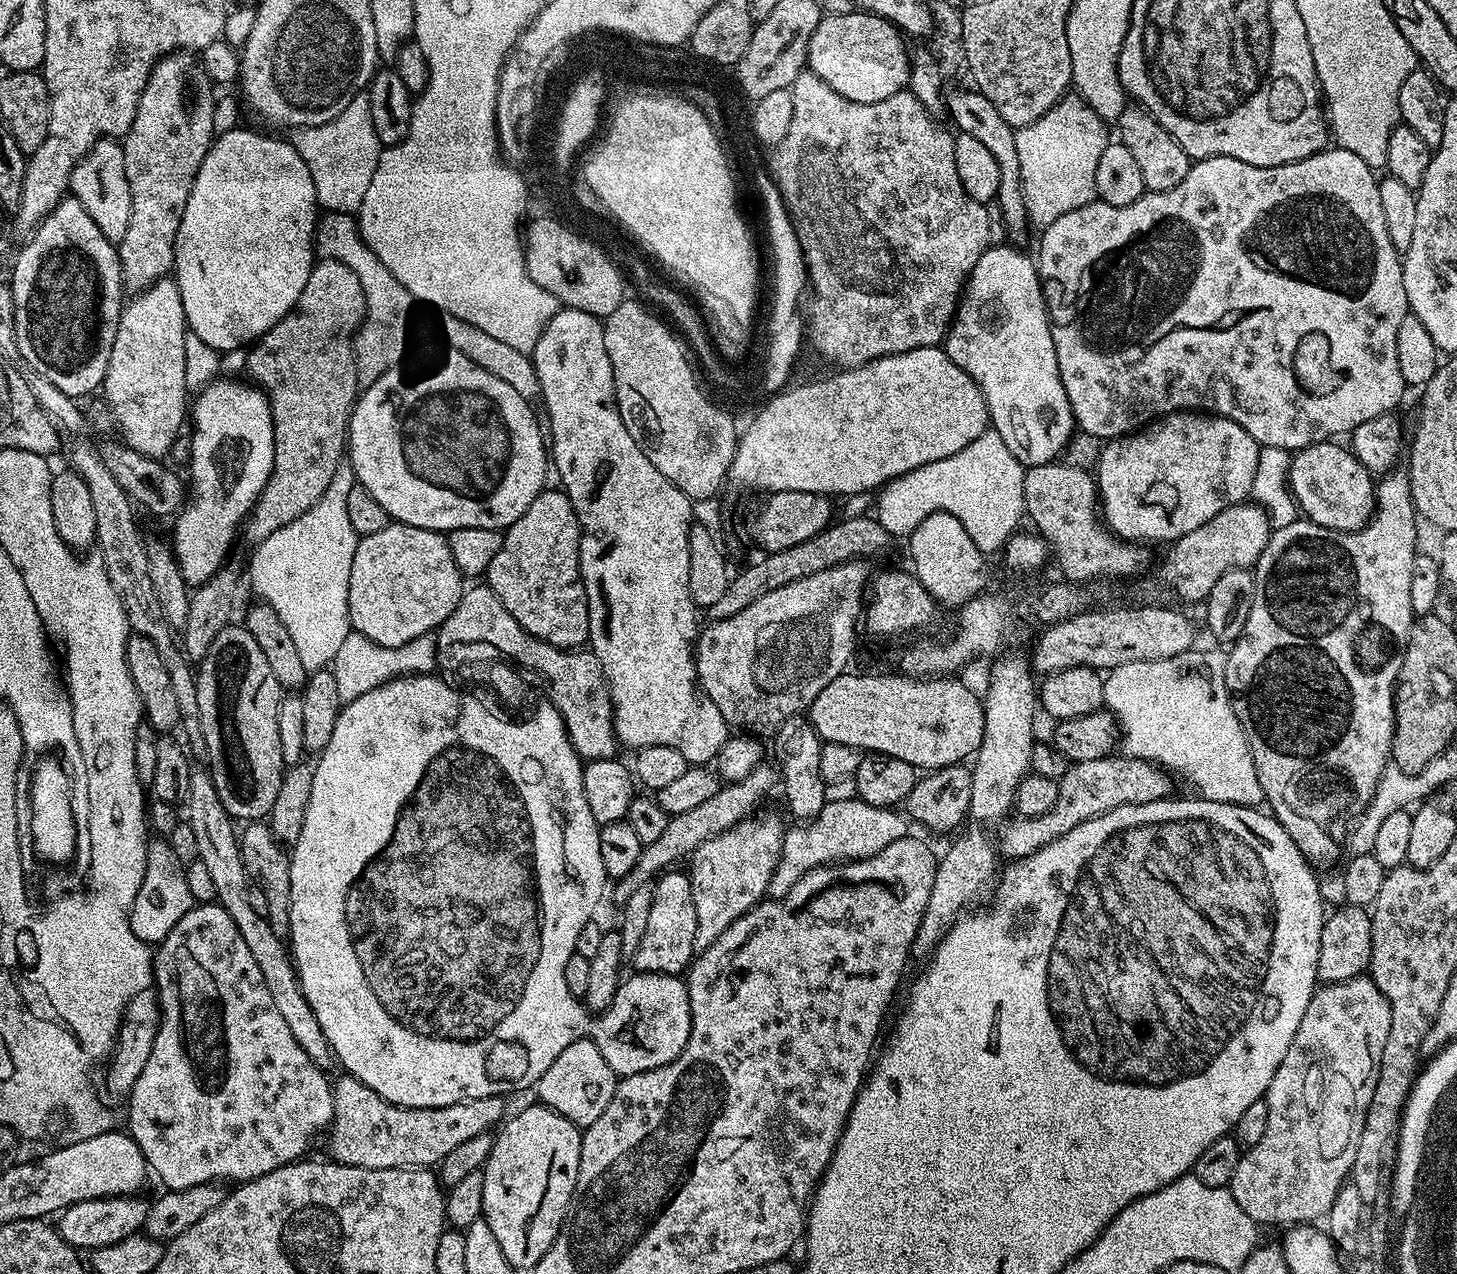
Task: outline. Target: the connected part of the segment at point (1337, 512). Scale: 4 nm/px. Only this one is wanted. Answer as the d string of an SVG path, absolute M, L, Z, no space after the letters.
M1325 442L1312 444L1308 448L1299 449L1292 457L1288 487L1292 489L1292 496L1296 499L1299 511L1318 526L1326 526L1335 532L1356 532L1363 528L1372 518L1376 510L1376 484L1373 473L1358 462L1358 458L1340 442Z

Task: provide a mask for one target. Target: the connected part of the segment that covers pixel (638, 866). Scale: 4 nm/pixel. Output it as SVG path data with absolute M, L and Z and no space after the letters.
M763 762L750 772L746 778L723 785L718 793L699 806L694 806L691 810L686 810L683 814L669 817L664 833L657 841L645 845L639 854L638 862L634 864L634 869L629 874L619 877L615 881L614 894L618 900L630 898L635 890L642 885L651 883L660 873L682 858L691 857L694 849L710 838L717 837L718 834L739 824L747 819L750 813L780 782L779 769L770 762Z

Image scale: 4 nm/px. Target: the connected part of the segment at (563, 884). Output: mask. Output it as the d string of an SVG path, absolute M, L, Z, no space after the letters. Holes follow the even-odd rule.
M429 674L429 675L407 675L407 676L399 676L399 677L397 677L397 678L396 678L396 679L391 679L391 680L389 680L389 681L388 681L388 683L386 683L386 684L382 684L382 685L378 685L378 686L377 686L377 688L376 688L376 689L372 689L372 690L370 690L370 692L369 692L369 693L366 693L366 694L362 694L362 696L361 696L361 697L358 697L358 698L354 698L354 699L353 699L353 700L352 700L352 701L350 701L350 702L348 702L348 703L345 703L345 704L344 704L344 705L343 705L343 707L341 707L341 709L340 709L340 713L339 713L339 714L338 714L338 722L334 722L334 734L333 734L333 736L332 736L332 737L330 737L330 742L329 742L329 743L328 743L328 745L327 745L327 746L326 746L326 747L324 747L324 750L323 750L323 752L321 752L321 753L319 753L319 756L318 756L318 759L317 759L317 760L320 760L320 761L318 761L318 762L317 762L317 761L315 761L315 764L314 764L314 767L315 767L315 769L316 769L316 773L315 773L315 774L314 774L314 790L310 790L310 806L306 806L306 822L302 822L302 834L298 834L298 842L297 842L297 843L296 843L296 844L293 844L293 845L291 845L291 848L290 848L290 859L291 859L291 861L292 861L292 865L291 865L291 866L290 866L290 900L291 900L291 926L290 926L290 928L289 928L289 935L290 935L290 941L291 941L291 940L292 940L292 944L291 944L291 942L290 942L290 955L291 955L291 957L292 957L292 959L293 959L293 961L294 961L294 965L295 965L295 968L296 968L296 971L297 971L297 973L298 973L298 975L299 975L299 977L300 977L300 988L301 988L301 990L303 990L303 992L304 992L304 997L305 997L305 998L306 998L306 1002L310 1002L310 1010L314 1010L314 1014L315 1014L315 1015L316 1015L316 1017L317 1017L317 1018L318 1018L318 1026L322 1026L322 1034L326 1034L326 1038L327 1038L327 1039L328 1039L328 1045L329 1045L329 1046L330 1046L330 1047L331 1047L331 1048L332 1048L332 1054L333 1054L333 1057L335 1057L335 1059L336 1059L336 1060L337 1060L337 1061L338 1061L338 1064L341 1064L341 1066L342 1066L342 1067L344 1067L344 1069L343 1069L343 1071L344 1071L344 1072L345 1072L345 1073L347 1073L347 1075L350 1075L350 1076L353 1076L353 1077L354 1077L354 1078L358 1078L358 1079L359 1079L359 1080L361 1080L361 1082L362 1082L362 1083L364 1083L364 1084L365 1084L365 1085L366 1085L366 1086L370 1086L370 1090L374 1090L374 1091L375 1091L375 1092L376 1092L376 1093L377 1093L377 1094L379 1094L379 1095L380 1095L380 1096L381 1096L381 1097L382 1097L382 1098L386 1098L386 1102L390 1102L390 1103L391 1103L391 1104L397 1104L397 1105L398 1105L398 1106L402 1106L402 1107L403 1107L403 1108L441 1108L441 1107L442 1107L442 1106L454 1106L454 1105L455 1105L455 1104L457 1104L457 1103L458 1103L458 1102L462 1102L462 1101L463 1101L463 1100L477 1100L477 1099L478 1099L478 1098L486 1098L486 1097L487 1097L487 1096L504 1096L504 1095L505 1095L505 1094L509 1094L509 1093L508 1093L508 1092L512 1092L512 1091L514 1091L514 1090L515 1090L515 1088L528 1088L528 1089L531 1089L531 1088L532 1088L532 1087L533 1087L533 1085L535 1085L535 1083L536 1083L536 1081L537 1081L537 1079L538 1079L538 1067L537 1067L537 1068L536 1068L536 1060L540 1060L540 1059L542 1059L542 1060L541 1060L541 1061L543 1061L543 1060L544 1060L544 1059L545 1059L545 1058L551 1058L551 1057L553 1057L553 1056L555 1056L555 1055L556 1055L556 1053L557 1053L557 1052L560 1052L560 1051L561 1051L561 1050L563 1050L563 1049L564 1049L564 1045L566 1045L566 1044L569 1044L569 1043L570 1043L570 1042L574 1042L574 1041L575 1041L575 1040L586 1040L586 1039L587 1039L587 1040L592 1040L592 1041L593 1041L593 1042L594 1042L594 1044L595 1044L595 1045L596 1045L596 1046L598 1046L598 1050L599 1050L599 1053L600 1053L600 1054L602 1054L602 1058L605 1058L605 1060L606 1060L606 1064L607 1064L607 1065L608 1065L608 1066L610 1066L610 1068L611 1068L611 1069L612 1069L612 1070L614 1070L614 1071L615 1071L615 1072L616 1072L616 1074L617 1074L617 1075L618 1075L618 1076L619 1076L619 1077L622 1077L622 1078L623 1078L623 1077L626 1077L626 1076L629 1076L629 1075L630 1075L630 1074L636 1074L636 1073L644 1073L644 1072L645 1072L645 1071L646 1071L646 1070L650 1070L650 1069L657 1069L657 1068L658 1068L658 1066L662 1066L662 1065L666 1065L666 1064L668 1064L668 1063L669 1063L669 1062L670 1062L670 1061L673 1061L673 1060L674 1060L674 1058L676 1058L676 1057L677 1057L677 1056L678 1056L678 1054L680 1054L680 1053L681 1053L681 1052L682 1052L682 1050L683 1050L683 1049L684 1049L684 1048L685 1048L685 1044L686 1044L686 1042L687 1042L687 1041L688 1041L688 1040L689 1040L689 1032L690 1032L690 1026L691 1026L691 1025L692 1025L692 1015L691 1015L691 1014L690 1014L690 1004L689 1004L689 994L688 994L688 988L687 988L687 983L686 983L686 982L685 982L685 981L684 981L684 980L683 980L683 979L682 979L682 978L681 978L681 977L677 977L677 976L670 976L670 975L666 975L666 974L664 974L664 973L637 973L637 972L636 972L636 973L633 973L633 974L632 974L632 977L630 977L630 978L629 978L629 979L628 979L628 977L627 977L627 978L626 978L626 979L625 979L625 980L624 980L624 981L621 981L621 984L620 984L620 985L619 985L619 987L618 987L618 990L617 990L617 992L616 992L616 994L615 994L615 996L614 996L614 998L613 998L613 1000L612 1000L612 1002L611 1002L611 1004L610 1004L610 1006L609 1006L609 1007L608 1007L608 1008L607 1008L607 1009L605 1009L605 1010L603 1010L603 1011L601 1011L601 1012L600 1012L600 1013L594 1013L594 1012L587 1012L587 1011L584 1011L584 1010L582 1010L582 1004L581 1004L581 1001L580 1001L580 1000L579 1000L579 999L577 999L577 997L575 997L575 996L572 996L572 995L571 995L571 994L570 994L570 990L566 990L566 962L570 962L570 958L571 958L571 957L572 957L572 956L574 956L574 955L576 955L576 943L577 943L577 942L578 942L578 933L579 933L579 932L581 932L581 930L582 930L582 926L586 926L586 922L590 922L590 921L591 921L591 920L593 920L593 919L594 919L594 913L592 913L592 911L594 911L594 910L595 910L595 908L596 908L596 896L600 896L600 895L602 895L602 894L603 894L603 892L604 892L604 883L606 883L606 877L605 877L605 874L604 874L604 867L603 867L603 866L602 866L602 850L601 850L601 849L600 849L600 830L601 830L601 825L599 825L599 824L597 824L597 823L596 823L596 819L595 819L595 818L594 818L594 814L590 814L590 806L589 806L589 805L588 805L588 803L586 803L586 790L582 790L582 774L583 774L583 773L584 773L584 764L583 764L583 763L582 763L582 761L581 761L581 758L580 758L580 755L579 755L579 754L577 754L577 753L576 753L576 751L575 751L575 750L574 750L574 746L573 746L573 745L572 745L572 743L571 743L571 742L570 742L570 738L569 738L569 737L568 737L568 731L567 731L567 730L566 730L566 726L565 726L565 725L564 725L564 719L563 719L563 718L562 718L562 714L558 714L558 710L557 710L557 709L556 709L556 708L555 708L555 706L553 706L553 704L552 704L552 703L550 703L550 702L544 702L544 703L541 703L541 704L540 704L540 705L539 705L539 707L537 707L537 708L540 708L540 707L541 707L541 708L540 708L540 709L538 709L538 710L537 710L537 712L536 712L536 713L534 713L534 714L533 714L533 716L532 716L532 717L530 717L530 718L529 718L529 720L520 720L520 721L518 721L518 722L517 722L517 724L515 724L515 722L514 722L514 721L512 721L512 720L503 720L503 718L502 718L502 717L500 717L500 716L495 716L495 714L494 714L494 713L492 713L492 712L491 712L491 710L490 710L490 709L488 709L488 708L487 708L487 706L486 706L486 705L484 705L484 704L483 704L483 702L482 702L482 701L480 701L480 700L479 700L479 698L478 698L478 697L476 697L476 696L471 696L471 694L470 694L470 693L468 693L468 692L455 692L455 690L454 690L454 689L452 689L452 688L451 688L451 686L450 686L450 685L448 685L448 684L447 684L447 682L448 682L448 683L449 683L449 681L448 681L448 680L447 680L447 679L444 679L444 680L445 680L445 681L444 681L444 680L439 680L439 678L438 678L438 677L437 677L437 676L438 676L438 675L436 675L436 674ZM543 968L548 968L548 980L543 980L543 978L542 978L542 977L540 977L540 971L542 971L542 970L543 970Z

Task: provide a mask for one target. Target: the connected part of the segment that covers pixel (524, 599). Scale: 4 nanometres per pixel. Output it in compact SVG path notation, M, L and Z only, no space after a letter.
M563 490L540 492L538 498L530 502L526 514L504 532L502 550L498 550L494 562L490 562L486 584L534 638L542 638L556 648L573 650L583 649L589 643L588 595L580 573L580 519Z

